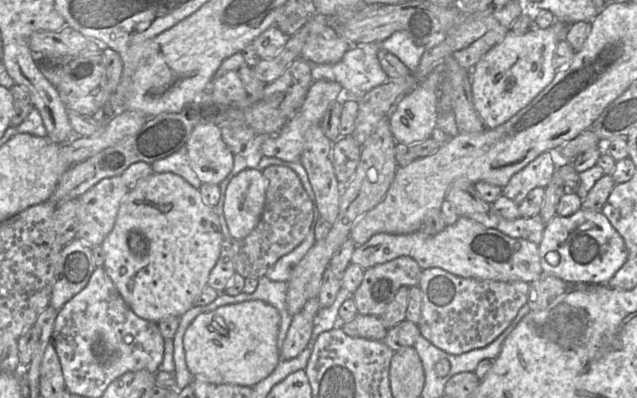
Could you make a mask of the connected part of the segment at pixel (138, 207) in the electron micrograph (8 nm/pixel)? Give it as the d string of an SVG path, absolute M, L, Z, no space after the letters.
M152 173L150 176L139 182L134 189L130 190L122 201L116 216L114 227L100 245L104 252L103 268L129 308L138 317L158 323L165 317L181 317L193 307L194 300L200 295L204 287L208 285L210 272L220 256L223 239L224 236L218 215L213 207L208 206L203 202L201 193L197 188L193 187L182 177L174 173Z

